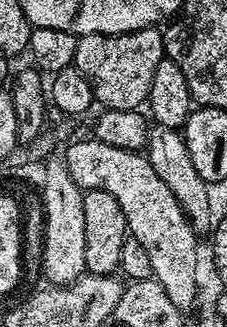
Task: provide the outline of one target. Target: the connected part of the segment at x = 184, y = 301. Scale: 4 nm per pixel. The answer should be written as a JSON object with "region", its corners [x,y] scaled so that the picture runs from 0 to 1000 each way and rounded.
{"region":[[[419,425],[392,431],[339,431],[304,459],[278,468],[295,498],[295,523],[313,529],[313,547],[361,578],[449,578],[489,596],[542,633],[542,657],[559,691],[564,722],[612,731],[648,765],[648,783],[665,789],[670,856],[692,859],[718,890],[736,890],[736,914],[771,927],[771,939],[802,951],[828,951],[868,920],[868,737],[872,722],[855,713],[833,673],[815,667],[815,648],[789,633],[771,596],[736,584],[736,560],[665,523],[665,498],[617,465],[581,468],[542,462],[524,450],[471,450],[471,437],[436,437]]]}

